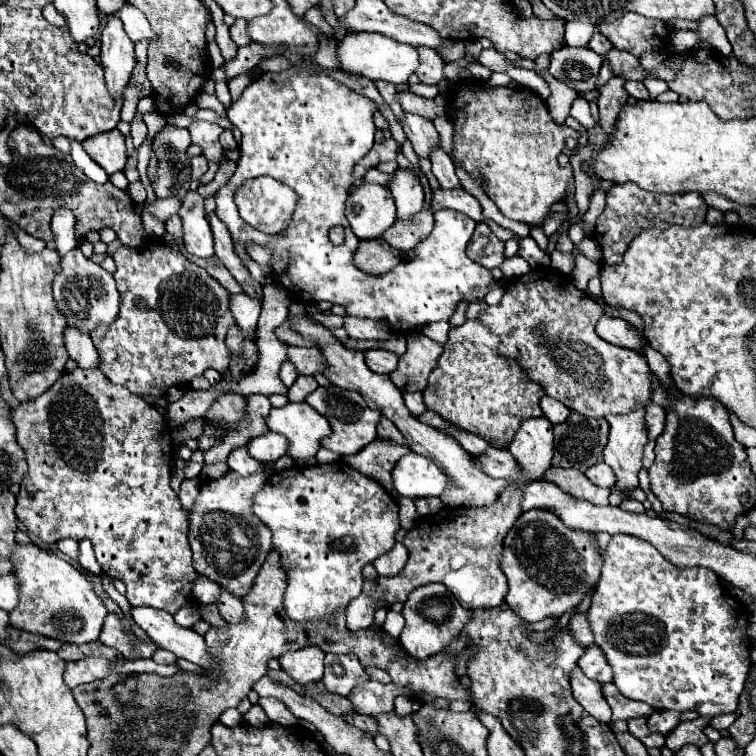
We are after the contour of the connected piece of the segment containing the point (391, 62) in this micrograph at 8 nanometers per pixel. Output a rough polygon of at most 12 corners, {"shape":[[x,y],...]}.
{"shape":[[377,32],[337,42],[339,70],[395,86],[419,66],[417,48]]}

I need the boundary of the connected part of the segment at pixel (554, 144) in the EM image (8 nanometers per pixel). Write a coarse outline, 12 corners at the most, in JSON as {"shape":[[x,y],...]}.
{"shape":[[457,80],[453,162],[541,226],[579,132],[529,88]]}

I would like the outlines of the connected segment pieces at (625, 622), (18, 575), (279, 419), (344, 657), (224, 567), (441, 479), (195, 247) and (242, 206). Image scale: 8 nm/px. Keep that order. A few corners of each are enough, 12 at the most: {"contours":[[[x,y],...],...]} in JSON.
{"contours":[[[611,536],[587,612],[623,696],[731,714],[745,606]],[[19,542],[13,628],[73,644],[107,610],[79,568]],[[305,402],[271,408],[265,424],[289,440],[289,456],[307,460],[329,422]],[[327,654],[323,684],[347,696],[367,674],[355,654]],[[265,476],[207,480],[189,512],[195,570],[247,596],[271,552]],[[415,452],[399,458],[391,478],[407,498],[439,496],[447,476]],[[189,190],[179,218],[185,250],[211,258],[213,234],[203,198]],[[271,176],[235,190],[241,218],[277,234],[291,222],[299,196]]]}

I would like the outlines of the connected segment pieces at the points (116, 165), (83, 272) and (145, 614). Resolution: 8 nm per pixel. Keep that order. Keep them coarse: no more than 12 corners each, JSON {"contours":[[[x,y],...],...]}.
{"contours":[[[117,128],[83,140],[107,174],[125,168],[125,138]],[[79,248],[53,280],[67,326],[91,334],[119,314],[113,276]],[[137,606],[131,618],[155,644],[201,668],[213,666],[203,636],[165,610]]]}

